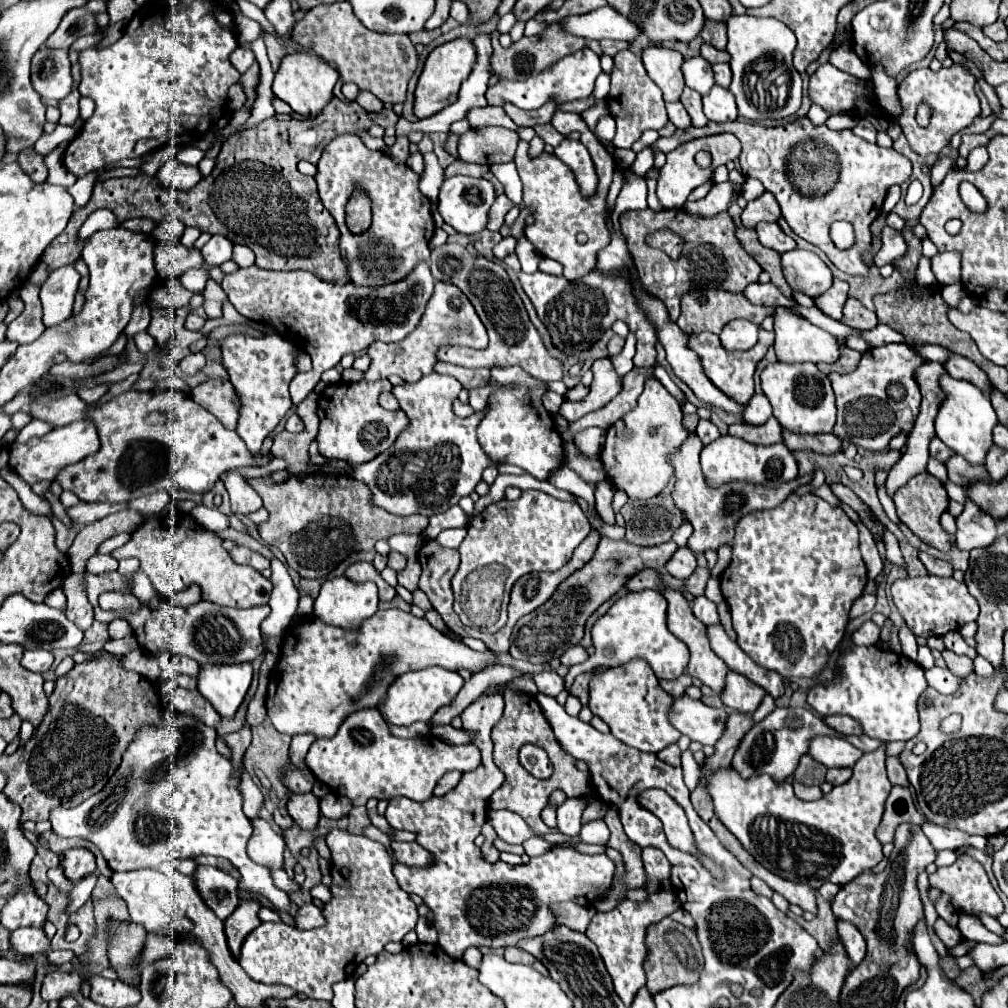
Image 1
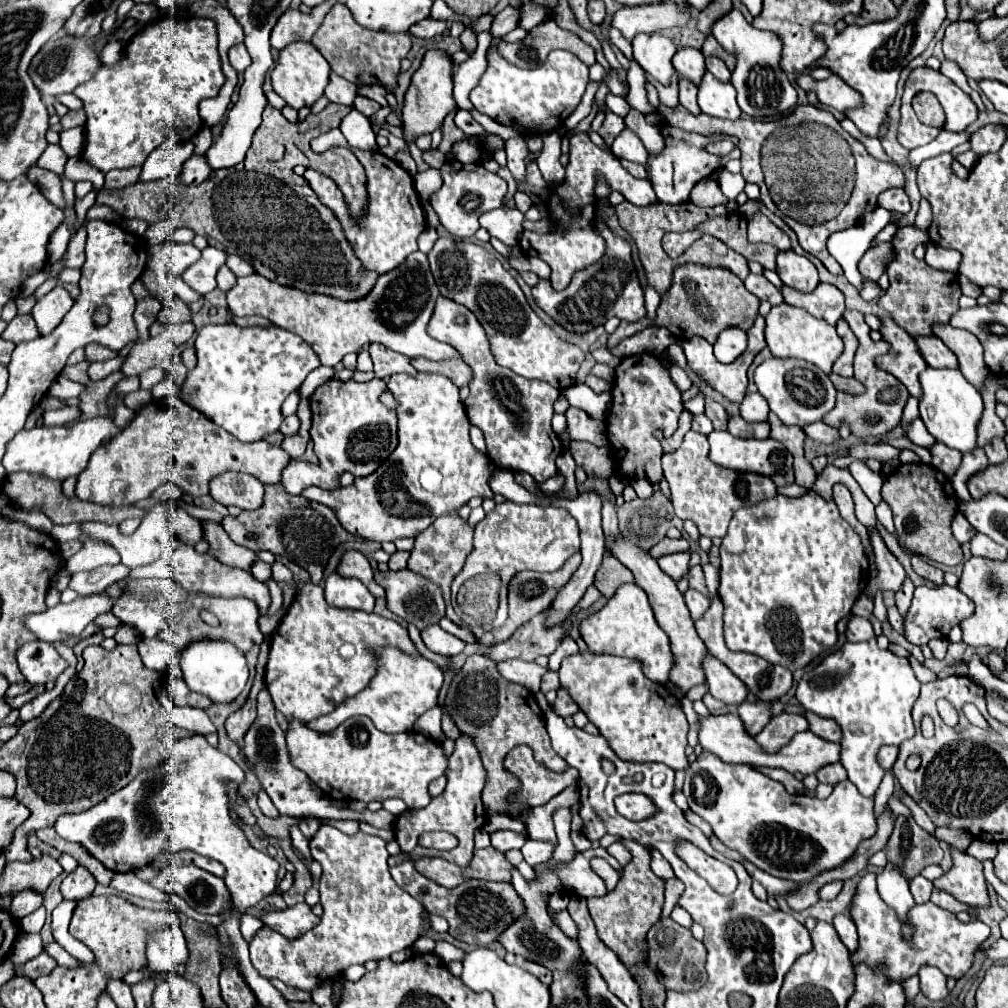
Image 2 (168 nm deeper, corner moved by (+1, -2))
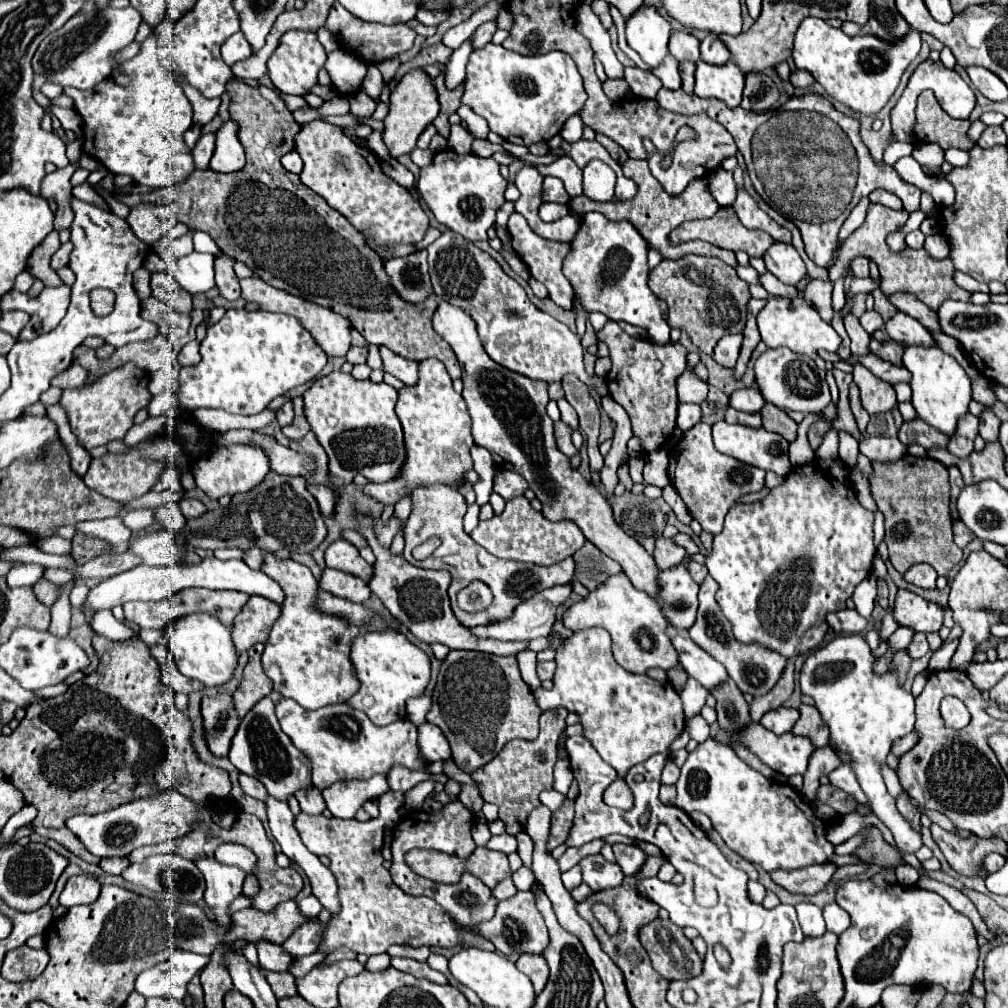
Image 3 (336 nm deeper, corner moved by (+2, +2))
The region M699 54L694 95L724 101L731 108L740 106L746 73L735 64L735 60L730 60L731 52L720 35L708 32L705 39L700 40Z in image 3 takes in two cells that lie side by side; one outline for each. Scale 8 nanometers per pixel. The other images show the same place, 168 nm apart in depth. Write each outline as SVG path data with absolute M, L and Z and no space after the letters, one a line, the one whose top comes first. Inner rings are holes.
M708 32L705 39L700 40L700 60L712 65L723 65L723 62L730 61L731 52L727 49L720 35Z
M735 60L712 65L696 62L694 95L724 101L731 108L740 106L746 83L746 73L735 64Z

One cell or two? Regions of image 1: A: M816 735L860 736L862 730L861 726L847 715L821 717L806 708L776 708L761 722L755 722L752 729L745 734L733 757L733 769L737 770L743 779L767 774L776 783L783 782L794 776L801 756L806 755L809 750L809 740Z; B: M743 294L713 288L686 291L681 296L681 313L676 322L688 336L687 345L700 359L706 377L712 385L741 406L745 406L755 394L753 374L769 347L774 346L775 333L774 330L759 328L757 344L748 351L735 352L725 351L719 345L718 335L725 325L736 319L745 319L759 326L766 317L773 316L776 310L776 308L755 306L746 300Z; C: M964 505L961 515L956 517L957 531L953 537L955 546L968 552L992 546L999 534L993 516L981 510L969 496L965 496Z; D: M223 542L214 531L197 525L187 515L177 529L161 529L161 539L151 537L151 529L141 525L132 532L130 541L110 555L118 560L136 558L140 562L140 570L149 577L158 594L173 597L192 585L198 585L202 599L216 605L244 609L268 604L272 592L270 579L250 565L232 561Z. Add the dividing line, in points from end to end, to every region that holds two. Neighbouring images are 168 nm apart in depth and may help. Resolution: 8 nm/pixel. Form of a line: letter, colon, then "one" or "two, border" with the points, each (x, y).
A: two, border (822, 717), (822, 721), (839, 734)
B: two, border (688, 336), (691, 333), (702, 330), (709, 330), (717, 336)
C: one
D: one

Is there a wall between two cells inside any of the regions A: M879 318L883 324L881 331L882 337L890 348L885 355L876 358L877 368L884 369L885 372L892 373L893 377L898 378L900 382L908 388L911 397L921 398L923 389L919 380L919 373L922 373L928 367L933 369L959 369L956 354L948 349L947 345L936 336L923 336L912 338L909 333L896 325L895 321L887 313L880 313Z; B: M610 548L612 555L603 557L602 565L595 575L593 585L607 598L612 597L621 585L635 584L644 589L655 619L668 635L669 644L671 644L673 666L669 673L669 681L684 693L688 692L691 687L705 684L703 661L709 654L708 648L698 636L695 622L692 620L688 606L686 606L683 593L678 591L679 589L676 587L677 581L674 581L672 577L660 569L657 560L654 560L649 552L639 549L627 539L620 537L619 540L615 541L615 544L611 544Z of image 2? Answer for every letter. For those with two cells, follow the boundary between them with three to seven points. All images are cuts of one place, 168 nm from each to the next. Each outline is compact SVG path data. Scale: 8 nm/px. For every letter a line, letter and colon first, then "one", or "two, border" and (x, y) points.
A: two, border (915, 338), (917, 349), (928, 366)
B: two, border (611, 555), (615, 556), (631, 572), (635, 583)

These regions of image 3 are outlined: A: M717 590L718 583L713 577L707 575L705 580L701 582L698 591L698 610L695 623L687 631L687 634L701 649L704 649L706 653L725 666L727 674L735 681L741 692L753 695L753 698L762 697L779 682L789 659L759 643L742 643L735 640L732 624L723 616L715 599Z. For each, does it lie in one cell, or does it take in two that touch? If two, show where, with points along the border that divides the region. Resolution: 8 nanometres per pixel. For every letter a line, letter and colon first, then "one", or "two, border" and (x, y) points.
A: one

